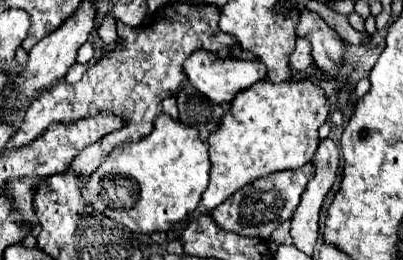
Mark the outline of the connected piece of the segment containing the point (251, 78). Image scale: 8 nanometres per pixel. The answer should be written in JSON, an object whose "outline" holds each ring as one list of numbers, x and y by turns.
{"outline":[[205,50,191,54,189,60,185,60,183,68,185,68,185,74,187,74,191,86,197,88,205,98,213,100,215,104,231,102,237,92,249,88,251,84,255,84,267,76,265,64,261,64,261,62,249,62,249,60,237,60,237,58,221,60,215,54,205,52]]}

